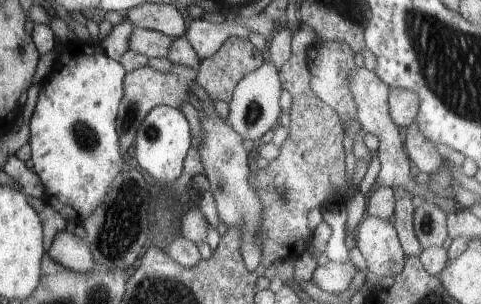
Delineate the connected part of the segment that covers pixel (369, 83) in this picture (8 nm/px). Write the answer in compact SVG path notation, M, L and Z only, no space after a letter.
M357 67L349 74L347 79L349 84L349 89L354 102L356 102L356 114L355 118L360 124L360 128L364 132L368 132L376 136L378 141L378 147L376 150L376 155L378 157L378 162L380 168L378 168L378 173L372 188L378 187L397 187L401 186L415 197L416 203L422 201L428 201L434 203L442 212L445 212L446 216L448 213L452 213L456 210L462 210L458 201L450 199L441 199L440 197L434 197L433 194L424 185L416 184L414 177L410 174L408 166L410 166L410 159L404 150L403 142L400 141L398 137L398 127L392 122L389 115L387 94L389 91L389 86L381 79L376 76L374 71L369 71L365 67Z

